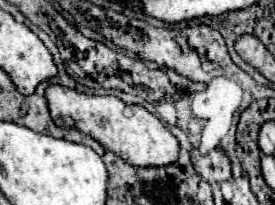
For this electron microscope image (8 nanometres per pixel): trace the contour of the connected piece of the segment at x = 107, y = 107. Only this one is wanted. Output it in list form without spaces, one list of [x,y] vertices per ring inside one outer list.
[[[48,86],[46,90],[48,108],[52,120],[62,128],[78,128],[80,132],[98,140],[104,148],[120,154],[132,166],[168,166],[180,156],[180,144],[176,136],[144,106],[124,104],[116,96],[88,96],[66,86]]]

